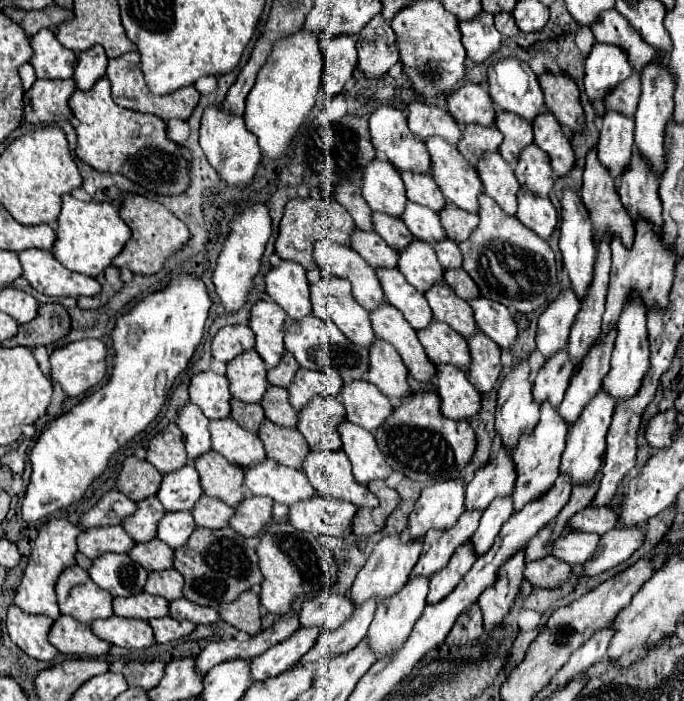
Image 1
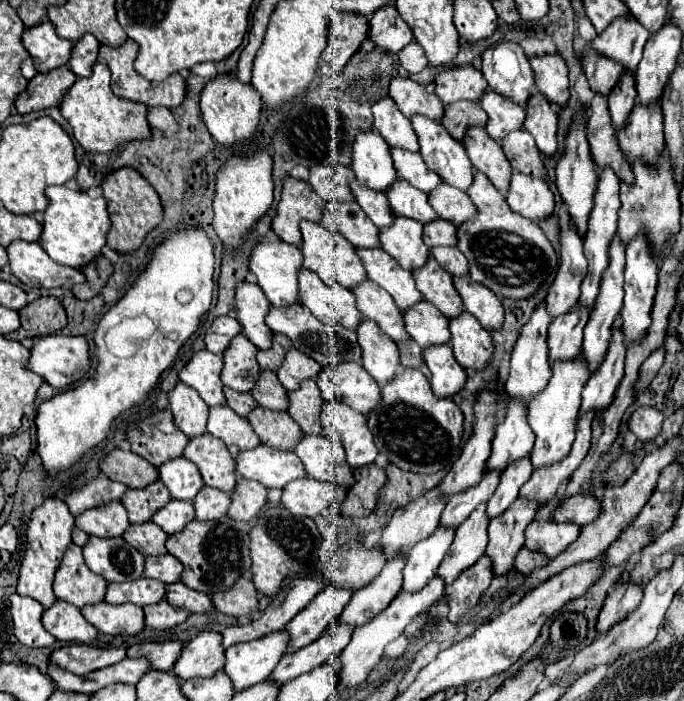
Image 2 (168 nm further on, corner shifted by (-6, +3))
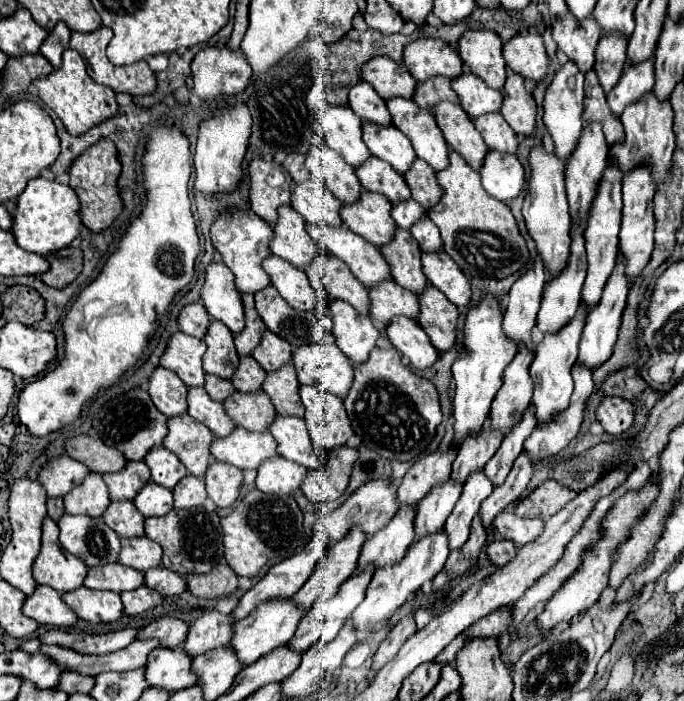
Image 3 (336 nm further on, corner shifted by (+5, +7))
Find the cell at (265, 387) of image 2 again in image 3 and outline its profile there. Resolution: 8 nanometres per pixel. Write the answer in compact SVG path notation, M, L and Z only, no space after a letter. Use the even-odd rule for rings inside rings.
M241 356L239 368L231 376L231 382L239 392L255 392L255 390L261 390L265 376L267 372L257 364L253 356Z

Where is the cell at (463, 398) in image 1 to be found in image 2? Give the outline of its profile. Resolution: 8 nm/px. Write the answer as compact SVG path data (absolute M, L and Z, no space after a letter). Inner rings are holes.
M432 346L424 350L424 360L432 372L432 392L440 398L458 394L466 384L466 372L456 364L450 346Z

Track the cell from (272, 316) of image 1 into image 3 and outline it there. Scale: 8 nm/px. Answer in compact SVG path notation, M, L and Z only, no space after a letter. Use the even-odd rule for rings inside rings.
M223 262L207 264L201 300L209 316L221 320L231 332L241 332L245 328L241 294L235 288L233 274Z

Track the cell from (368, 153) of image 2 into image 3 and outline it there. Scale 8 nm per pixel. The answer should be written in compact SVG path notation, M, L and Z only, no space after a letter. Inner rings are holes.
M329 104L329 108L325 108L323 112L317 112L313 128L351 166L357 166L371 156L361 138L363 122L349 106Z

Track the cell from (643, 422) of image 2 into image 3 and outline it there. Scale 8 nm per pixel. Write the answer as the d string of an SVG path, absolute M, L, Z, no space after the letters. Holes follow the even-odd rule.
M607 396L597 408L597 420L607 434L623 434L633 424L633 406L623 398Z

